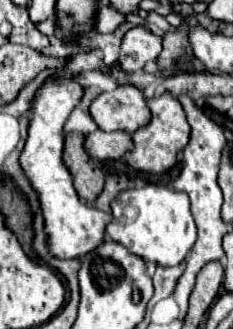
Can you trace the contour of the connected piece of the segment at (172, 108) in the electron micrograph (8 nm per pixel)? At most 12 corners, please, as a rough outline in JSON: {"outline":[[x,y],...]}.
{"outline":[[172,94],[148,100],[152,120],[132,134],[124,160],[148,174],[170,170],[190,142]]}

